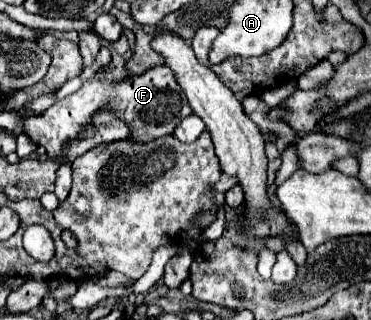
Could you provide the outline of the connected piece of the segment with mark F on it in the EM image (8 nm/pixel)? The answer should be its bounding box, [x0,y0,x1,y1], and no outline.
[25,65,193,163]

